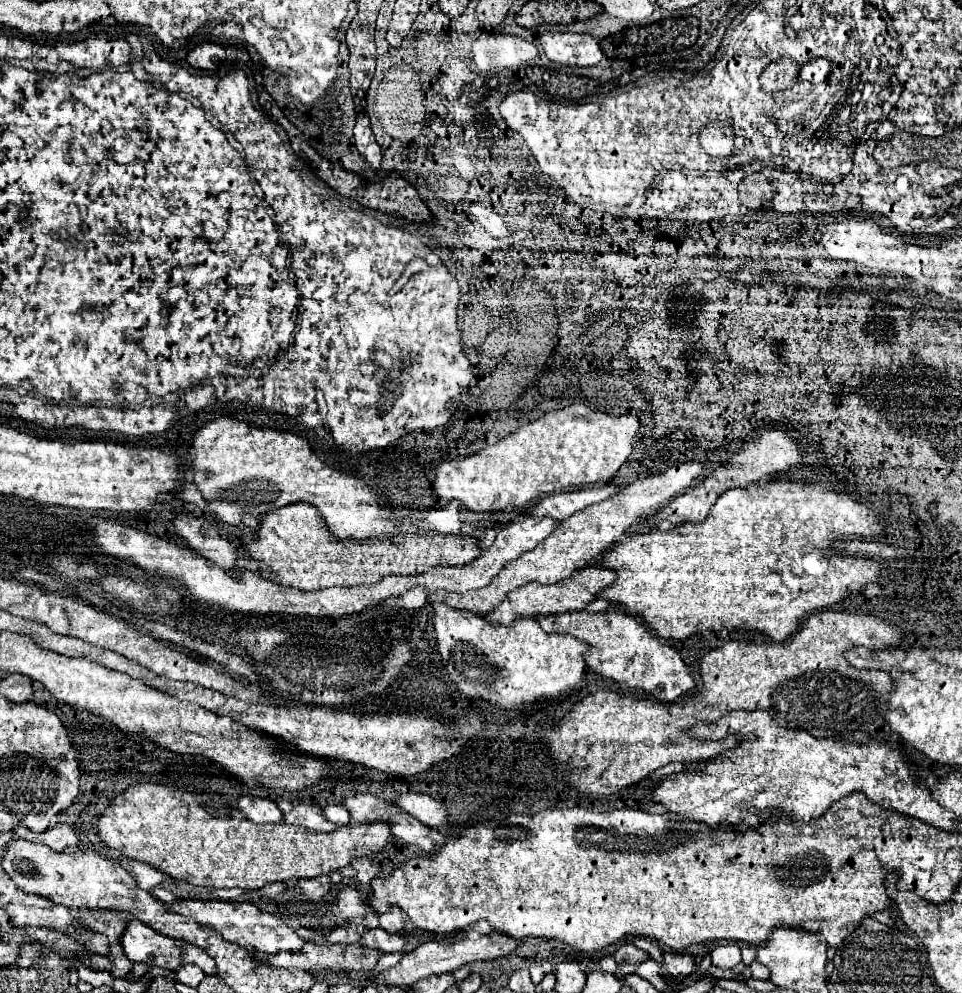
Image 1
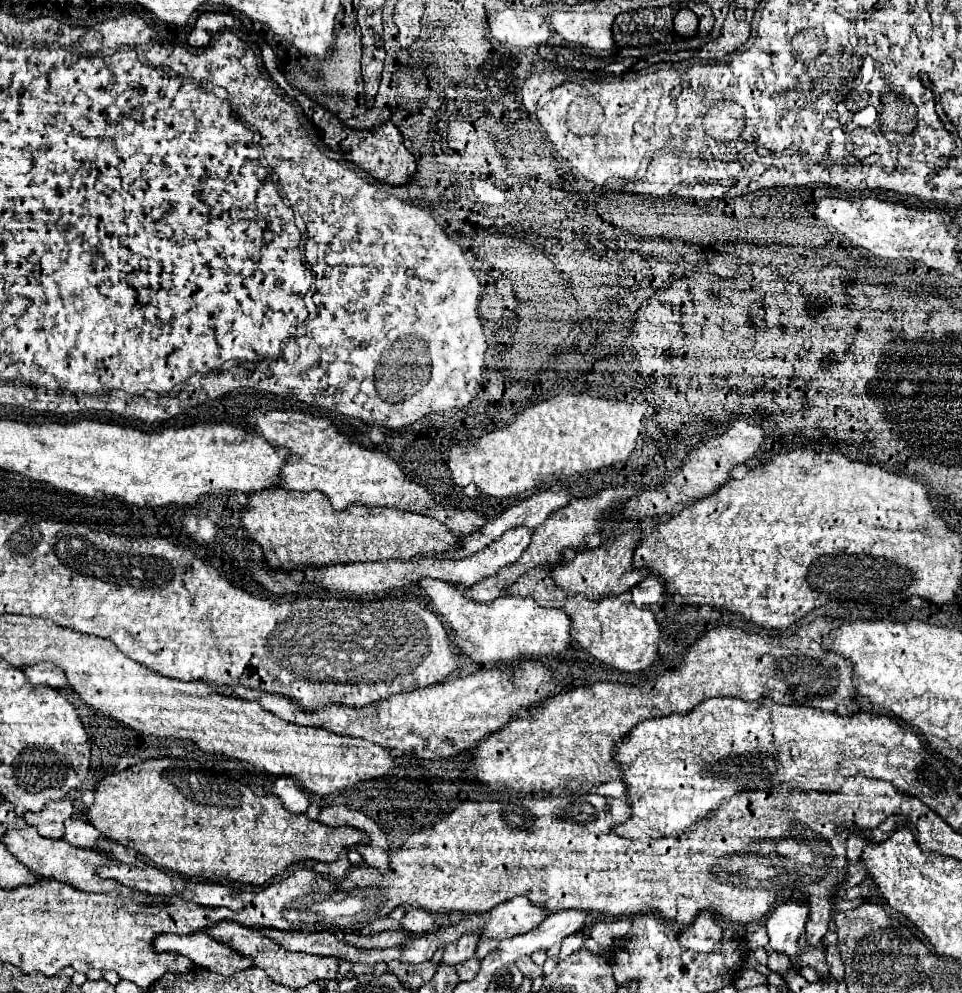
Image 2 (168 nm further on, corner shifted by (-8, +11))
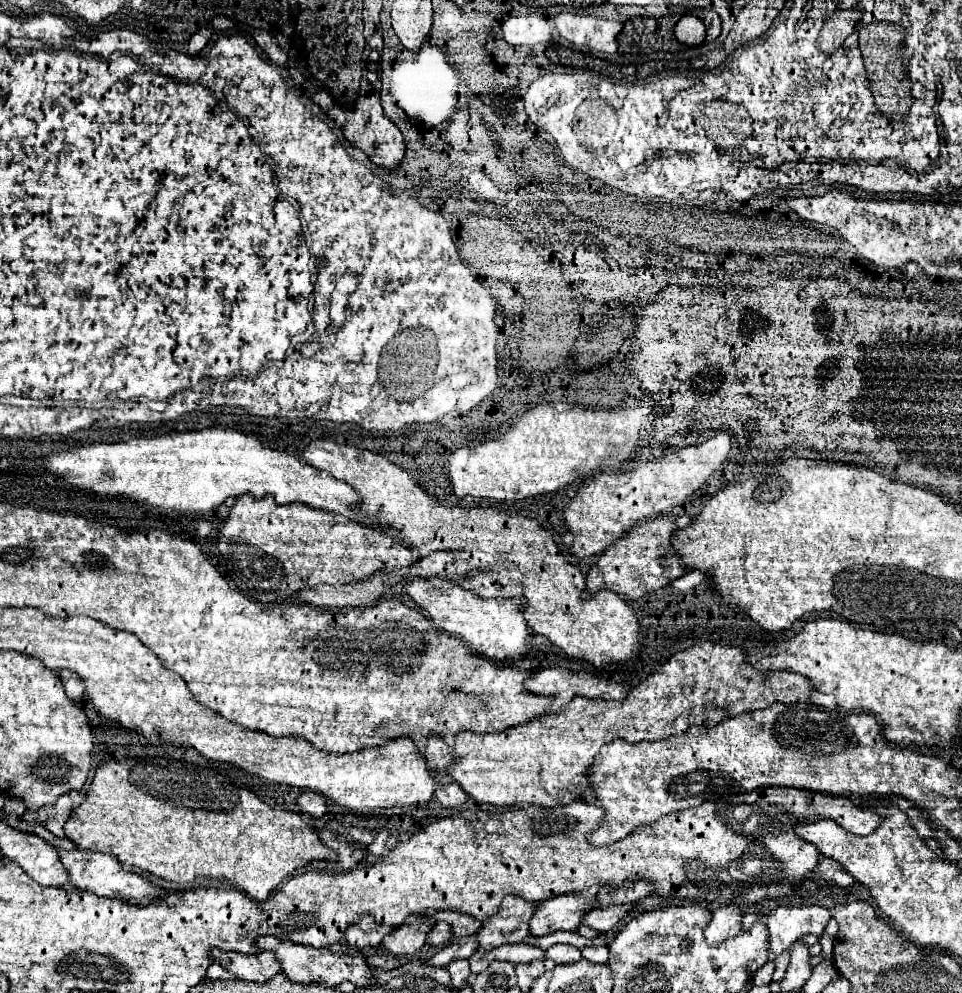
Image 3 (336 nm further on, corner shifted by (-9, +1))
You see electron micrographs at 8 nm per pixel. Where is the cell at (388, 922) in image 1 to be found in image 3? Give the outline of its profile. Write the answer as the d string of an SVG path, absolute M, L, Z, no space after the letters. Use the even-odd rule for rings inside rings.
M436 922L426 940L432 946L444 946L444 944L448 944L452 940L452 934L454 934L454 930L452 930L452 926L448 922Z

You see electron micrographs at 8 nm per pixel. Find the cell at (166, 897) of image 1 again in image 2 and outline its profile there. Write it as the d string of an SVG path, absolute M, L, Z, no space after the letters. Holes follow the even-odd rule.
M105 841L99 842L96 845L99 850L103 850L104 852L107 852L108 854L111 854L113 858L126 863L131 864L133 866L142 867L146 863L143 860L139 860L133 855L129 855L127 848L120 844L111 844L107 843Z

